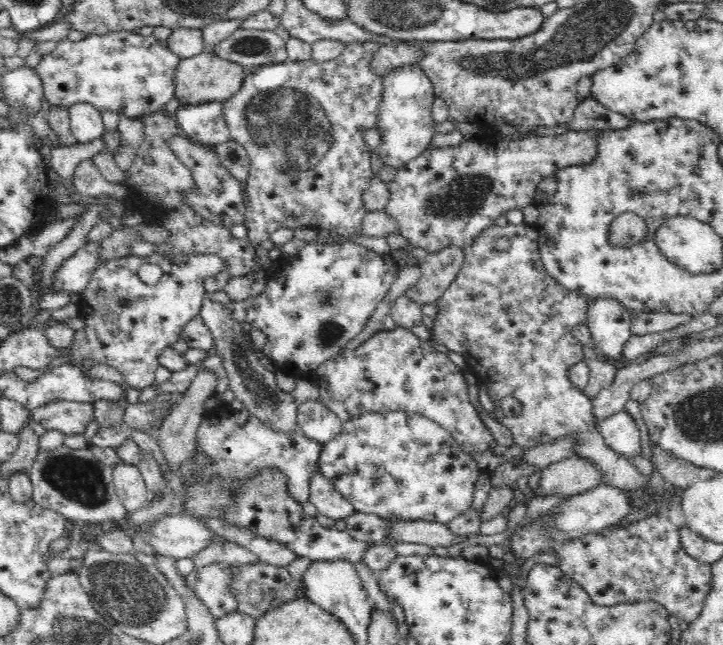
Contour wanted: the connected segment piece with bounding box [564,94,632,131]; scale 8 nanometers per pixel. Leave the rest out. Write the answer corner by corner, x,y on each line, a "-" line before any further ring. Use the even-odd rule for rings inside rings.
590,94
580,99
572,120
567,122
564,127
567,131
620,130
626,128
630,123
632,121
623,114
606,108

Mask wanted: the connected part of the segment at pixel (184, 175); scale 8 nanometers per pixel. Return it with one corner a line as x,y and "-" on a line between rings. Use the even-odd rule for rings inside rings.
159,111
148,113
139,118
144,126
144,138
140,146
134,150
130,168
124,172
124,181
130,184
130,190
119,207
119,213
136,212
144,218
145,224
152,224
166,232
166,240
162,244
155,244
155,253
163,254
165,258
172,258
178,254
214,254
226,259
226,268
218,272
216,277
205,280
207,292
220,292
225,282
233,276
246,275
256,269
254,265
255,248
246,238
236,238
229,228
213,223
200,215
186,198
196,188
193,171
182,163
182,159
174,153
170,144
172,138
185,136
180,128
177,117
-
128,202
132,202
128,206

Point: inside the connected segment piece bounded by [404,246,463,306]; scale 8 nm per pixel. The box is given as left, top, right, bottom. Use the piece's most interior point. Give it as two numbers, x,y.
439,269

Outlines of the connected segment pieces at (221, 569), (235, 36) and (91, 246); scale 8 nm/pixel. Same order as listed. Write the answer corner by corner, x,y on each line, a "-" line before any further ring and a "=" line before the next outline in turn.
216,562
195,568
197,580
194,589
212,611
214,620
236,610
237,602
227,588
229,574
226,567
224,563
=
236,30
221,44
208,49
220,58
252,68
287,61
286,42
272,30
=
101,241
86,242
76,252
55,268
55,275
51,280
52,293
68,294
82,293
92,276
92,271
98,264
97,256

